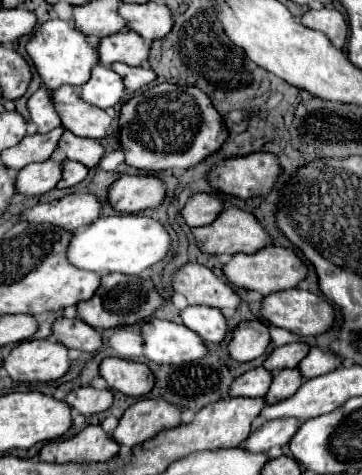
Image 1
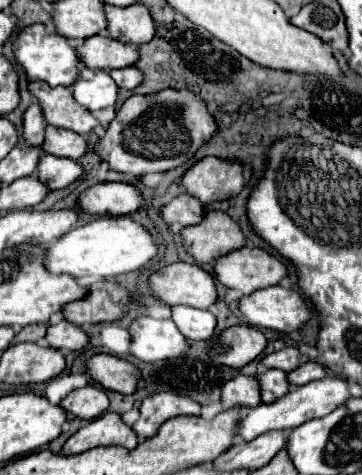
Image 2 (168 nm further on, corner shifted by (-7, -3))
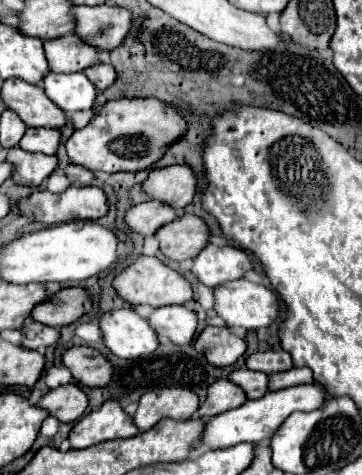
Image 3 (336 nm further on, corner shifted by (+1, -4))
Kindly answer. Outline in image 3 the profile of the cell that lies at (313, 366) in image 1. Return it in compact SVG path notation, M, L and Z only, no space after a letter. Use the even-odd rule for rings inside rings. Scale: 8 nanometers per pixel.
M302 367L302 369L288 369L284 373L268 375L268 387L274 389L274 391L286 389L286 387L294 387L294 385L302 385L302 383L312 383L312 373L306 367Z

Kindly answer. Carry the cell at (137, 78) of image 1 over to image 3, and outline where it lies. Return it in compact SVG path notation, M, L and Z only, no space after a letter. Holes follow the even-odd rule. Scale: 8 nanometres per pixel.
M96 63L92 67L86 67L82 73L94 83L96 89L106 89L116 79L116 71L114 71L114 67L110 63L100 63L100 65Z

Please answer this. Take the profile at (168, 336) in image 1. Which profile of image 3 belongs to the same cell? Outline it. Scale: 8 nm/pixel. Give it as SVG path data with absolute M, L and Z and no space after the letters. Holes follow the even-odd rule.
M130 307L114 309L100 315L100 331L104 345L120 359L138 359L152 355L158 347L158 337L148 321L136 315Z

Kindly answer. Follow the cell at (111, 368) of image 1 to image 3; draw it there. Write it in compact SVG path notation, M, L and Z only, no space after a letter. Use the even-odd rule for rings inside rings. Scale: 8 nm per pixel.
M70 347L62 353L62 363L82 387L104 387L112 379L110 361L92 347Z

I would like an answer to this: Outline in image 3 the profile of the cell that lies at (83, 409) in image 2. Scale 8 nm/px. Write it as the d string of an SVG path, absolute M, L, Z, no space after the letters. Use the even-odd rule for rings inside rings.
M68 383L68 385L60 385L56 389L50 389L46 395L40 397L40 401L36 405L40 409L48 411L52 417L56 417L62 423L74 423L86 411L88 399L78 385Z

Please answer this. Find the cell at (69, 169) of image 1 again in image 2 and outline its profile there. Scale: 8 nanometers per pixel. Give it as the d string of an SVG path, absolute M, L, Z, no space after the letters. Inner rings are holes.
M46 154L38 164L38 176L44 180L44 184L48 184L48 188L60 190L78 182L84 176L84 166L68 158Z

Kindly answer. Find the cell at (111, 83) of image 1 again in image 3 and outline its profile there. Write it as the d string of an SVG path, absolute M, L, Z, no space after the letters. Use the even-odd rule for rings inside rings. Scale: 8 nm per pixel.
M46 73L40 85L46 91L46 95L66 113L92 109L96 87L88 81L88 77L84 77L84 73Z

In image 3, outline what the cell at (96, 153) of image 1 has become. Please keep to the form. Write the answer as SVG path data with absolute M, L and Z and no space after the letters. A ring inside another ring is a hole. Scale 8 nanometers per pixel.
M26 129L18 147L24 151L32 151L32 153L56 155L58 143L60 143L58 129Z

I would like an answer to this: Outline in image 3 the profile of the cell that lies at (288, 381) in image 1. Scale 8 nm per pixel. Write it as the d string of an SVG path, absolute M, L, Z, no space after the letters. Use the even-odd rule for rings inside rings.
M246 367L236 369L228 375L228 379L238 385L248 399L260 399L268 391L268 377L260 371L250 371Z

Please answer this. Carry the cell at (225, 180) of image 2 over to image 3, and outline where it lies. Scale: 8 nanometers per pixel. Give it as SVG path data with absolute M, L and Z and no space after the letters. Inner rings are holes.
M170 165L152 169L148 179L142 183L142 191L156 201L162 201L182 211L196 193L196 177L188 165Z

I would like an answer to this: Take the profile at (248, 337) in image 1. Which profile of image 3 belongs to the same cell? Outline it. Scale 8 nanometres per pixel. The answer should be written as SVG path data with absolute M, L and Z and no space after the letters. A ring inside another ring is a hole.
M206 327L194 341L194 349L200 351L210 365L232 365L246 351L246 341L230 333L228 327Z

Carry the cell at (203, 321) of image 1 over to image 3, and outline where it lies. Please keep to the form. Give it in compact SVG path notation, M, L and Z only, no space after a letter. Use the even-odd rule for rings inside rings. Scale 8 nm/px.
M166 305L154 309L148 317L150 327L176 345L188 345L196 333L196 313L186 305Z

